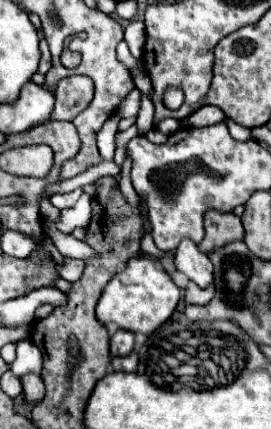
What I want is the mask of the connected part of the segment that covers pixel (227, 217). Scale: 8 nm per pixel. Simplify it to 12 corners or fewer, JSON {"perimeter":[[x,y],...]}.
{"perimeter":[[206,214],[206,236],[198,244],[210,254],[244,240],[238,216]]}

